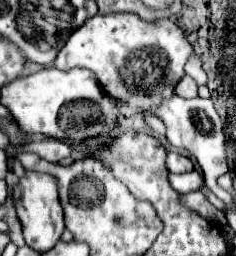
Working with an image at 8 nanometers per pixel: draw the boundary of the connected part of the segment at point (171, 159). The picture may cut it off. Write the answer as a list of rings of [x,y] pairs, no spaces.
[[[171,151],[171,153],[167,155],[167,169],[169,169],[171,173],[187,173],[187,171],[193,171],[195,165],[193,165],[193,161],[191,161],[189,157]]]

